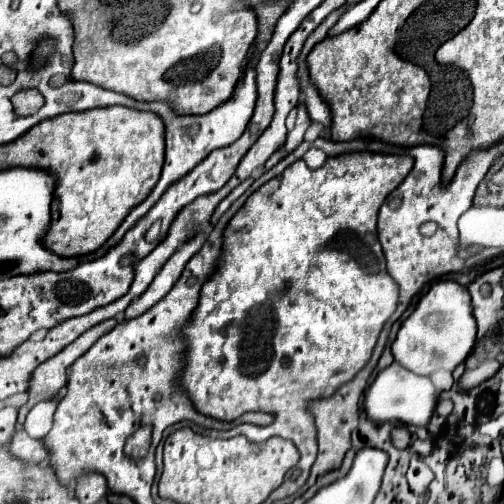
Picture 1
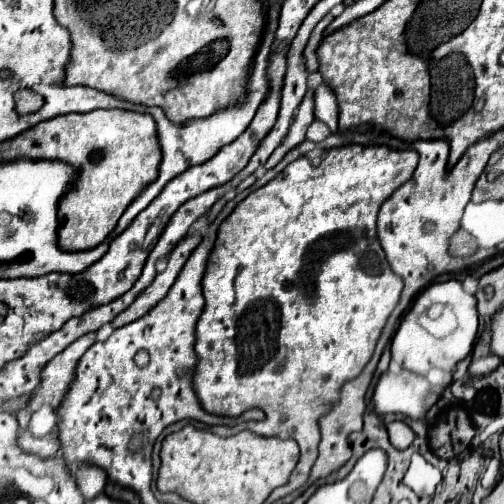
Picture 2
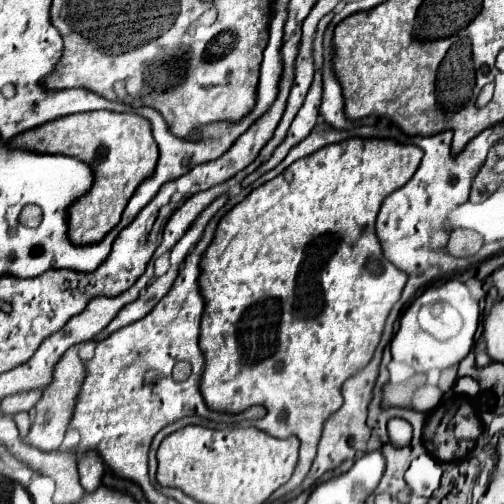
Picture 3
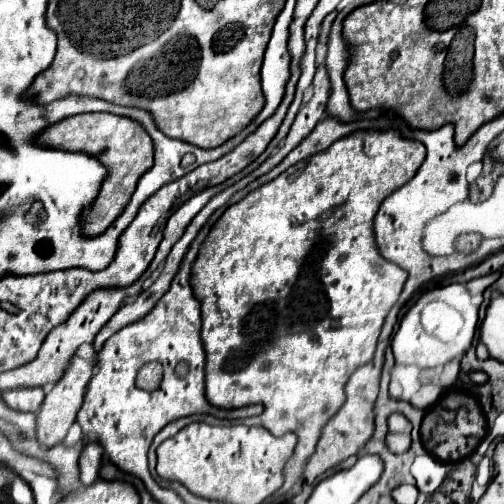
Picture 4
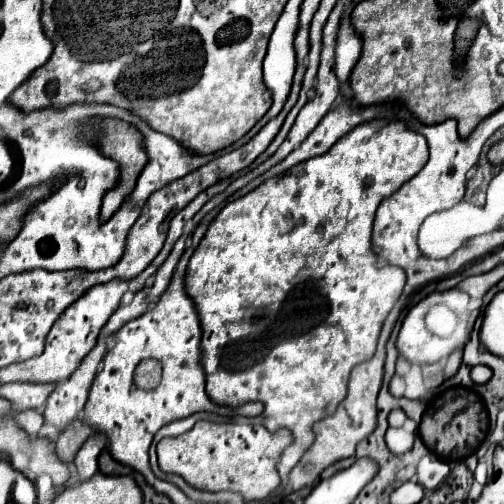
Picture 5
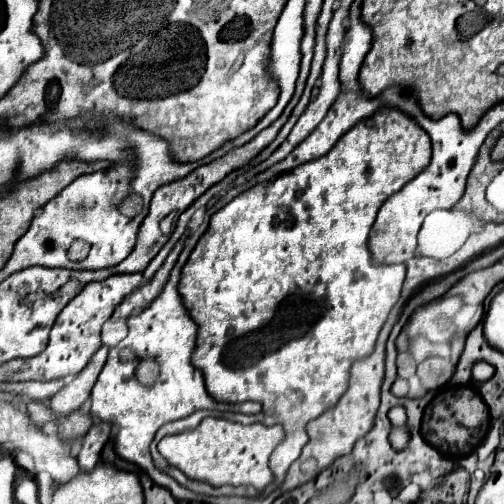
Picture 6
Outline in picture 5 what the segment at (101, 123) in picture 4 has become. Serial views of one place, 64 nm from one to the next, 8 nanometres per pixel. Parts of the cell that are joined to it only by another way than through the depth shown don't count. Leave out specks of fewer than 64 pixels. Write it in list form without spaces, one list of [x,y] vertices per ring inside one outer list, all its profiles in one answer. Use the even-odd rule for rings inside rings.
[[[110,120],[100,126],[100,148],[106,156],[114,158],[120,164],[120,182],[114,190],[110,190],[104,196],[102,202],[102,220],[108,220],[116,208],[130,196],[130,192],[136,186],[138,174],[142,172],[146,164],[146,152],[142,148],[142,138],[140,134],[128,126],[120,124],[120,120]]]

